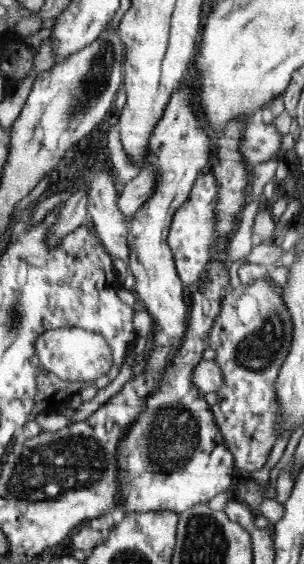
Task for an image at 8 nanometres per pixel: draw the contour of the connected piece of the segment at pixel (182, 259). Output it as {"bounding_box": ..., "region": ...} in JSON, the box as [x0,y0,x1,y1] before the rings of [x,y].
{"bounding_box":[168,173,218,285],"region":[[[200,173],[194,181],[189,192],[189,199],[185,200],[175,211],[168,231],[168,244],[174,255],[176,271],[181,282],[193,285],[201,282],[207,271],[207,263],[211,261],[210,251],[218,240],[216,235],[216,201],[218,198],[218,185],[213,175]]]}

